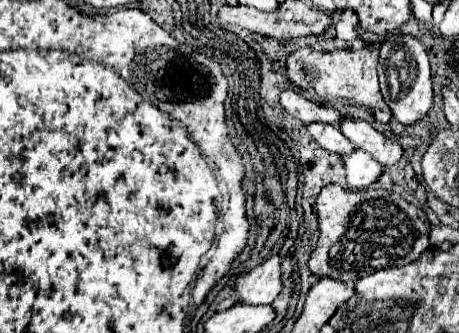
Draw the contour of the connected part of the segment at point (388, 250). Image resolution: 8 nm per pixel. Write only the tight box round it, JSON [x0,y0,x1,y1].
[308,184,430,286]

